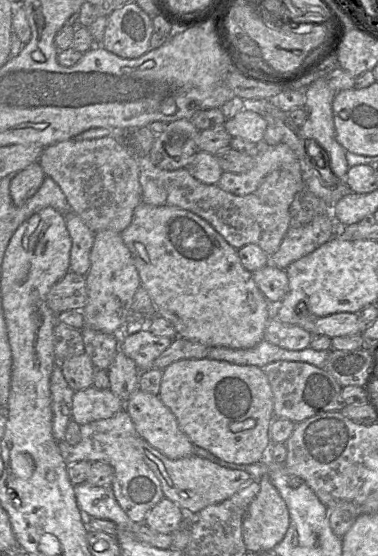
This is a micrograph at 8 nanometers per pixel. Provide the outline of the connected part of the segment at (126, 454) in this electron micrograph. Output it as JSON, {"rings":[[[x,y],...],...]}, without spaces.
{"rings":[[[122,409],[110,418],[82,425],[80,429],[78,444],[69,445],[65,440],[58,442],[60,454],[68,467],[80,461],[102,461],[111,465],[114,469],[111,488],[117,502],[133,523],[145,524],[149,511],[164,498],[164,494],[159,479],[138,450],[139,435],[128,413]]]}

